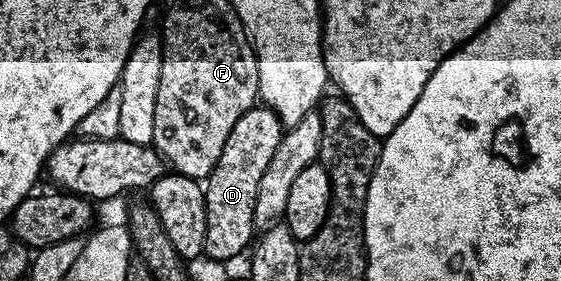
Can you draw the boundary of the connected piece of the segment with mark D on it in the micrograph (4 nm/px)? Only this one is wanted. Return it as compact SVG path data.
M255 106L240 114L236 126L232 126L232 134L228 134L228 142L224 142L224 150L220 154L220 162L212 170L212 174L204 181L206 193L206 237L204 238L205 255L214 260L231 262L242 251L251 247L256 236L254 211L256 210L256 189L260 186L260 178L272 154L276 154L276 146L280 146L284 131L280 118L271 108Z

